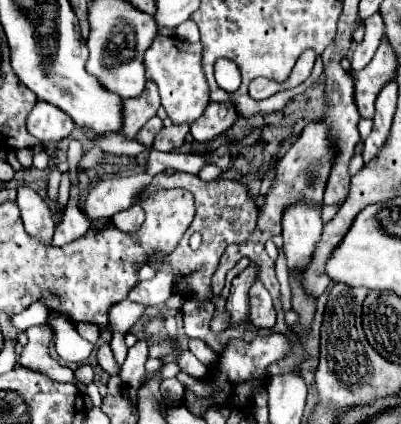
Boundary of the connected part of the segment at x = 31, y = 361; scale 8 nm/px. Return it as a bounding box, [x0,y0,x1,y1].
[20,323,86,389]

